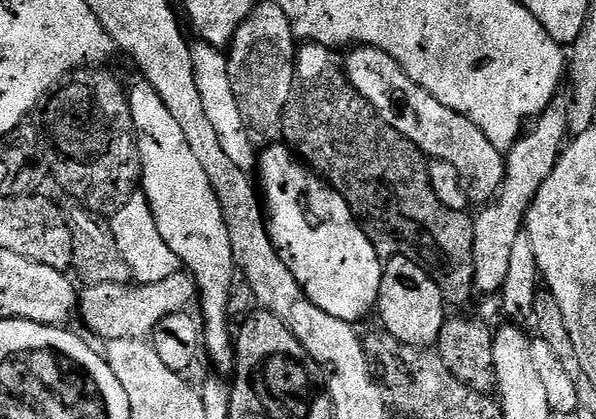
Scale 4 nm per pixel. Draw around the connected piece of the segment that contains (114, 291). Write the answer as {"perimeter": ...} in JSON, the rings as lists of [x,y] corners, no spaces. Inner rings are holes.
{"perimeter":[[[181,270],[170,274],[170,278],[166,278],[162,282],[140,284],[139,286],[133,286],[131,283],[93,283],[91,286],[83,289],[82,295],[78,300],[78,312],[79,315],[84,315],[85,326],[94,335],[101,336],[101,341],[107,342],[117,340],[118,338],[142,340],[151,337],[152,331],[158,326],[158,322],[162,322],[162,318],[166,318],[170,314],[188,312],[191,309],[191,304],[193,307],[197,303],[197,300],[198,293],[195,281],[192,280],[187,271]]]}

